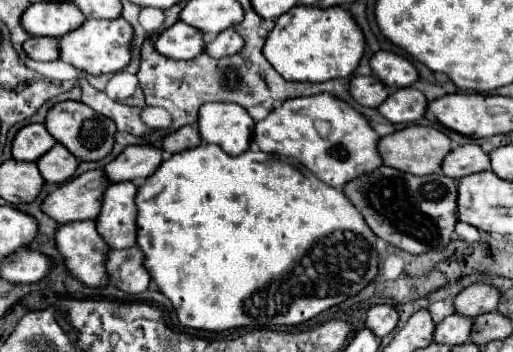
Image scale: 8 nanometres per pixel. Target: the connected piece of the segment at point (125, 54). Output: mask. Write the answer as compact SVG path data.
M125 18L87 20L77 32L69 32L67 36L61 38L61 60L93 76L105 72L115 74L121 72L131 62L131 42L133 42L133 26Z

